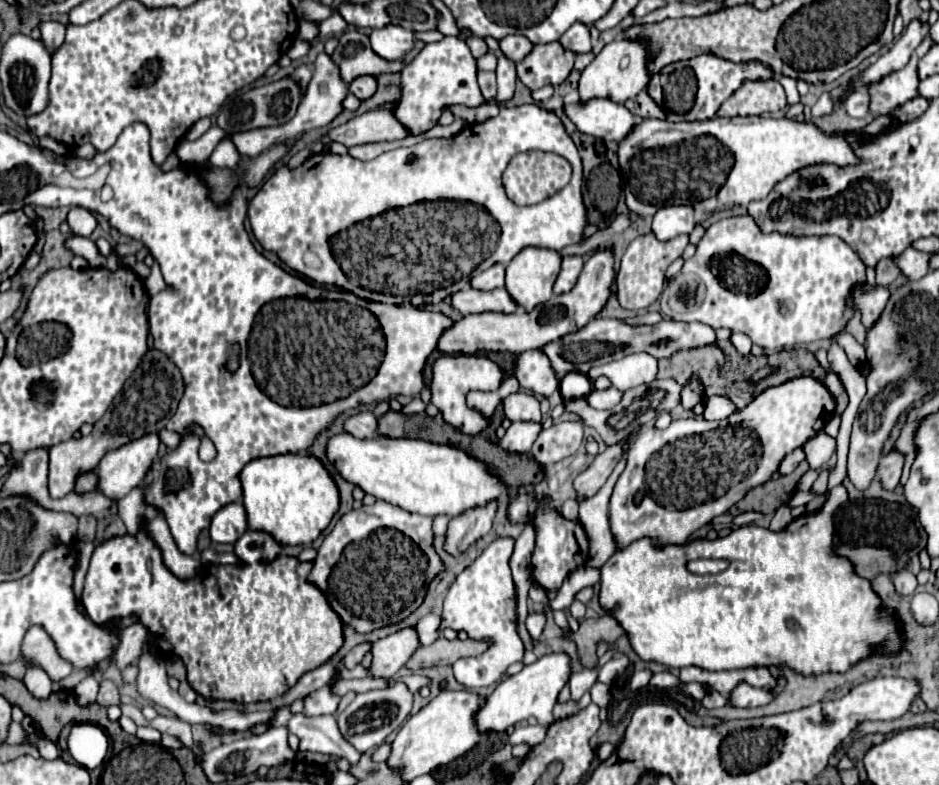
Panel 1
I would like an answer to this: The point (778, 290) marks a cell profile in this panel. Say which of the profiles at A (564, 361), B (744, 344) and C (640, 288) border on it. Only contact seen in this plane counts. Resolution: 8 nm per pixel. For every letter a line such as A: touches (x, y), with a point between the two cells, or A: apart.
A: touches (691, 321)
B: touches (746, 335)
C: touches (663, 288)

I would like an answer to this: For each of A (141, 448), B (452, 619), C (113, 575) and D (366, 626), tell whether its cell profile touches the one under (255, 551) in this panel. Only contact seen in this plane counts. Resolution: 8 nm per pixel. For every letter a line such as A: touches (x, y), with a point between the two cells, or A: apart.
A: apart
B: apart
C: touches (261, 561)
D: apart

